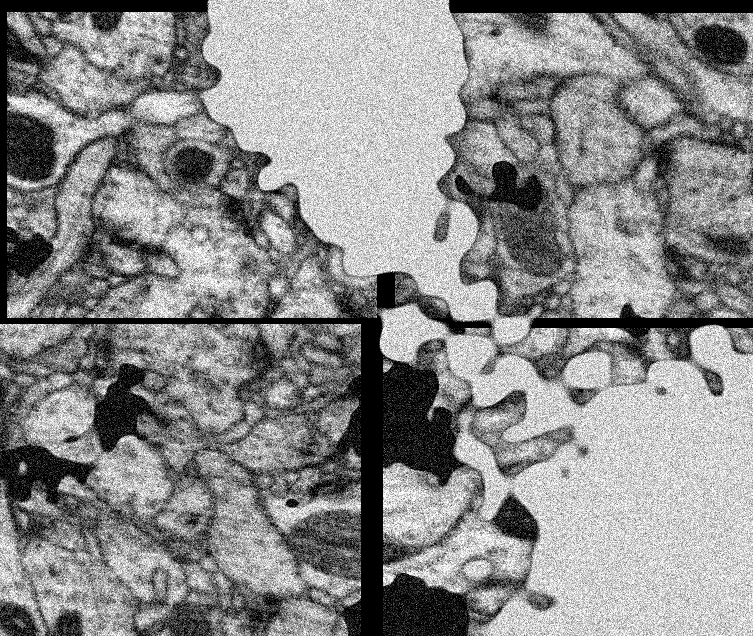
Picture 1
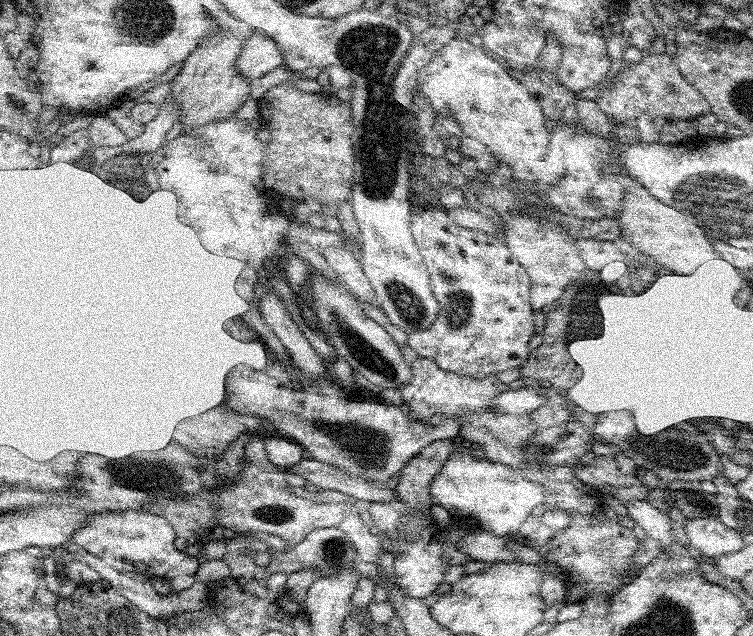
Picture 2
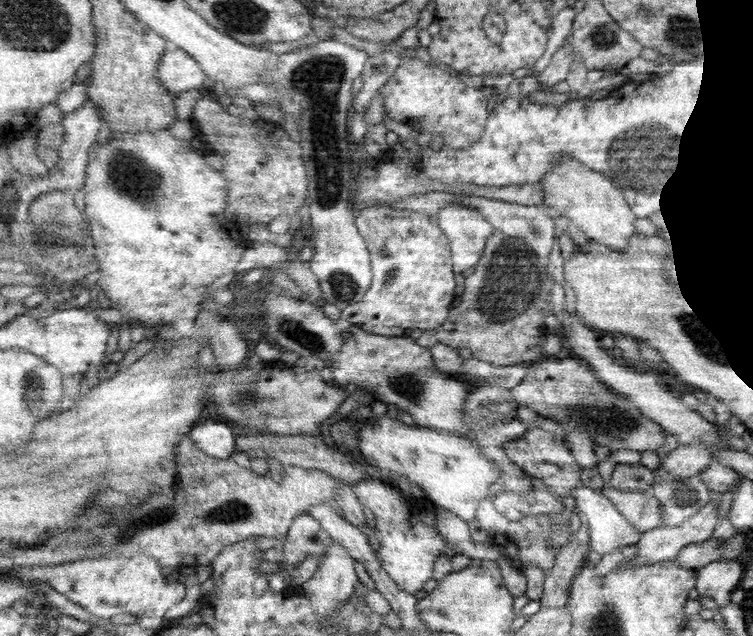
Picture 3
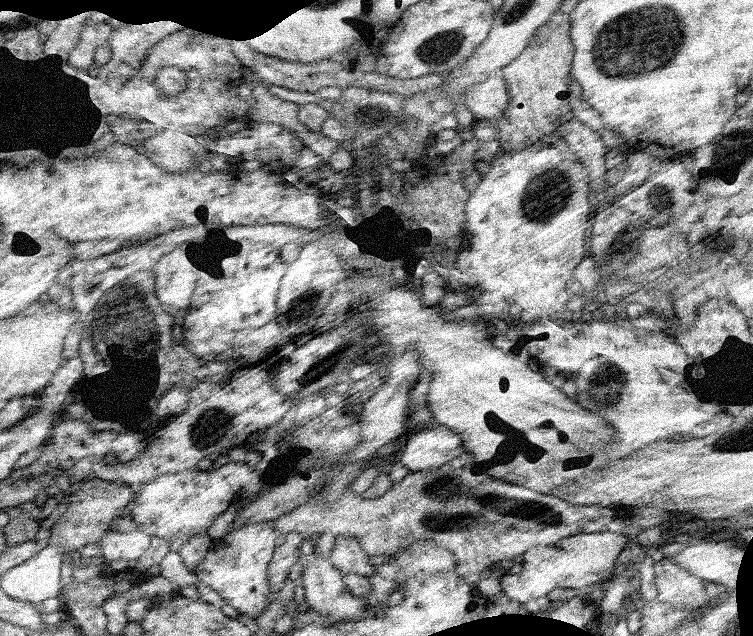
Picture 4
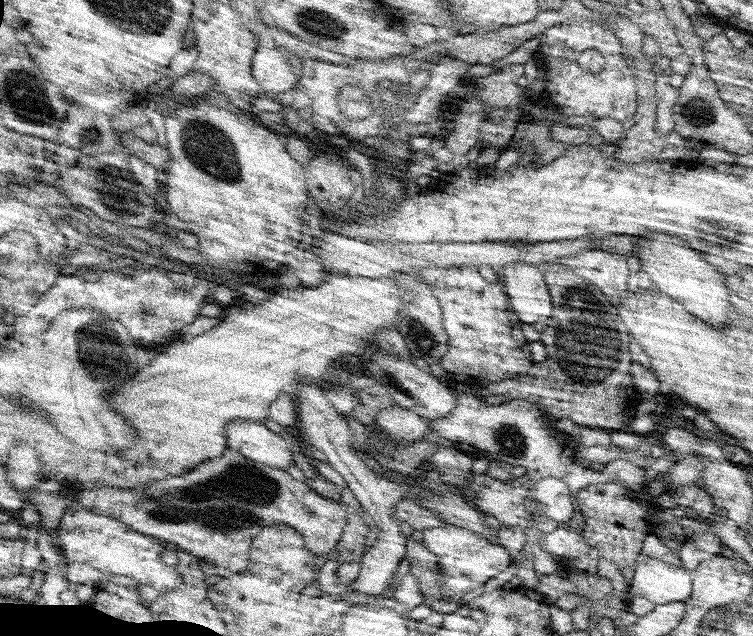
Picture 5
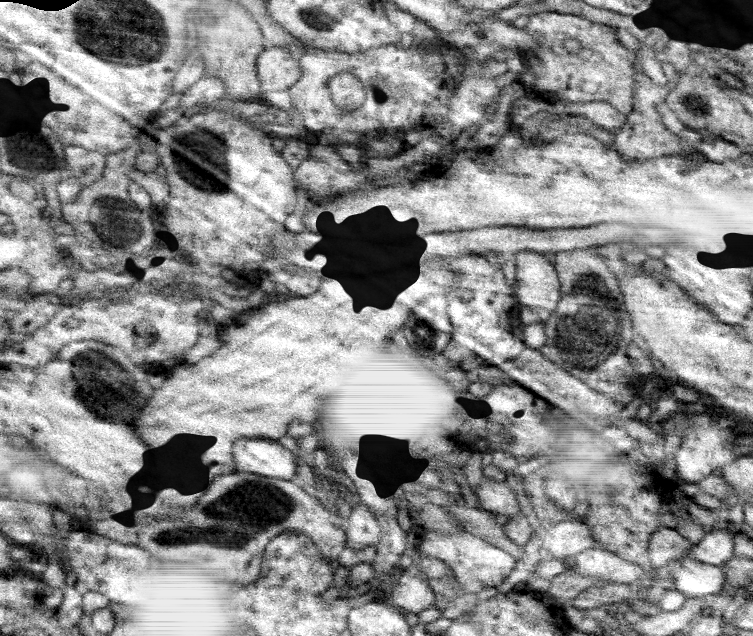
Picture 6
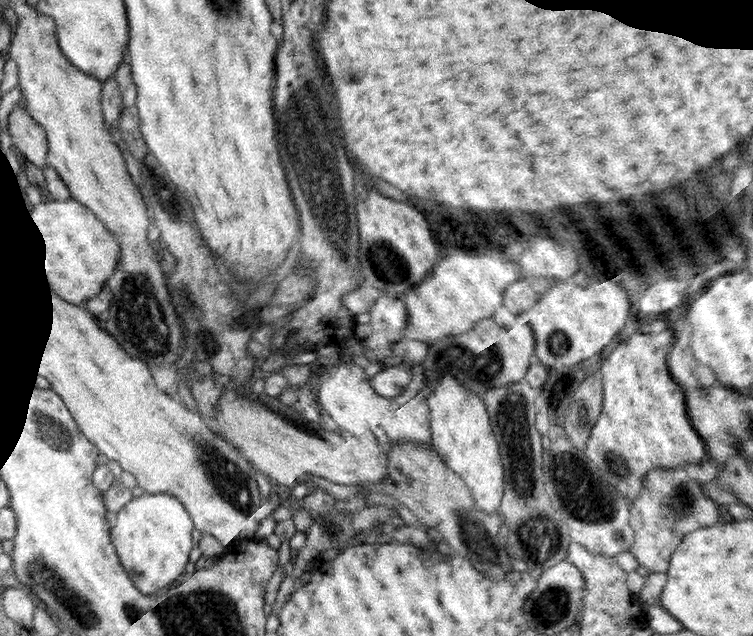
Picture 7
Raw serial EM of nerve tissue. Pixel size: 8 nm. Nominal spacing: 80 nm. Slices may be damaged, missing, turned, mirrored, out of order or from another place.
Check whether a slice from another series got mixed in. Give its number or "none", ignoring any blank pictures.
7

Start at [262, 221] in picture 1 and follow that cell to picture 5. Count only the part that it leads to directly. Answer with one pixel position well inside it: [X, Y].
[658, 584]

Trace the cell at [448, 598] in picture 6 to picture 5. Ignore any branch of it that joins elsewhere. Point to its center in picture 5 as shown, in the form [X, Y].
[424, 565]

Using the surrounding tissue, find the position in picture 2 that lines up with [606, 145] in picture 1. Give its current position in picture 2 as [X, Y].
[208, 107]

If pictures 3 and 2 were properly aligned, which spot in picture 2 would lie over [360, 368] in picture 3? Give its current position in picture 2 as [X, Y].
[440, 408]

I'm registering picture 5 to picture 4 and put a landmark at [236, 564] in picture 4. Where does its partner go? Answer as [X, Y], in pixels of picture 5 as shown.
[463, 555]

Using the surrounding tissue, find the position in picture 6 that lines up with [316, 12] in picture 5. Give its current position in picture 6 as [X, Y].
[311, 6]

